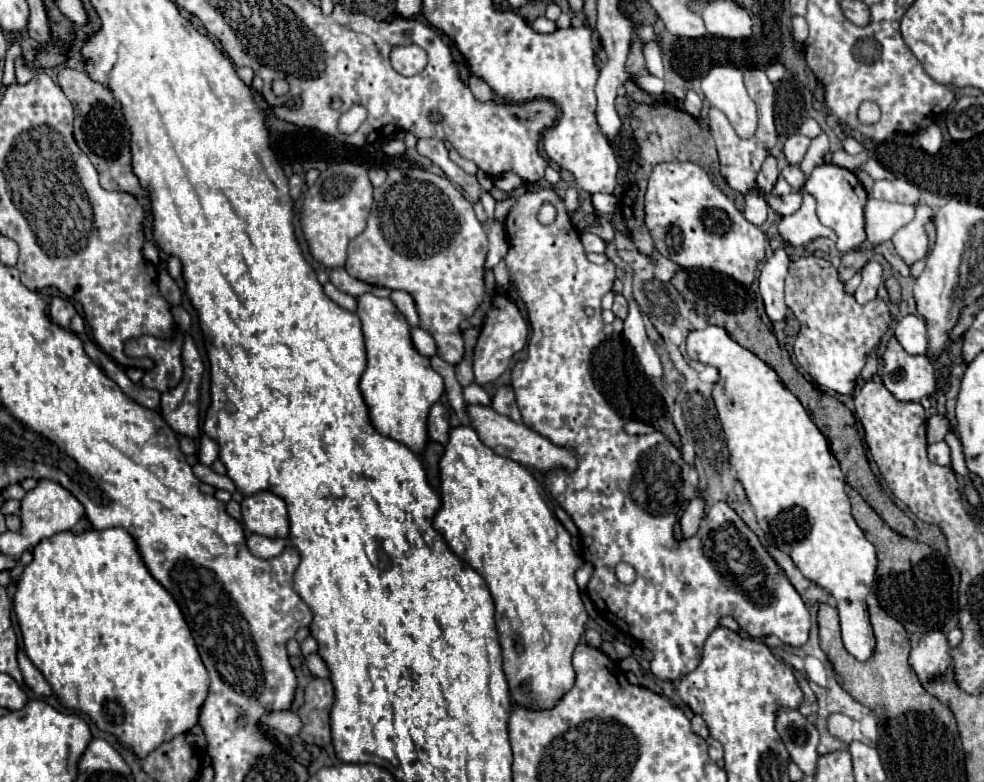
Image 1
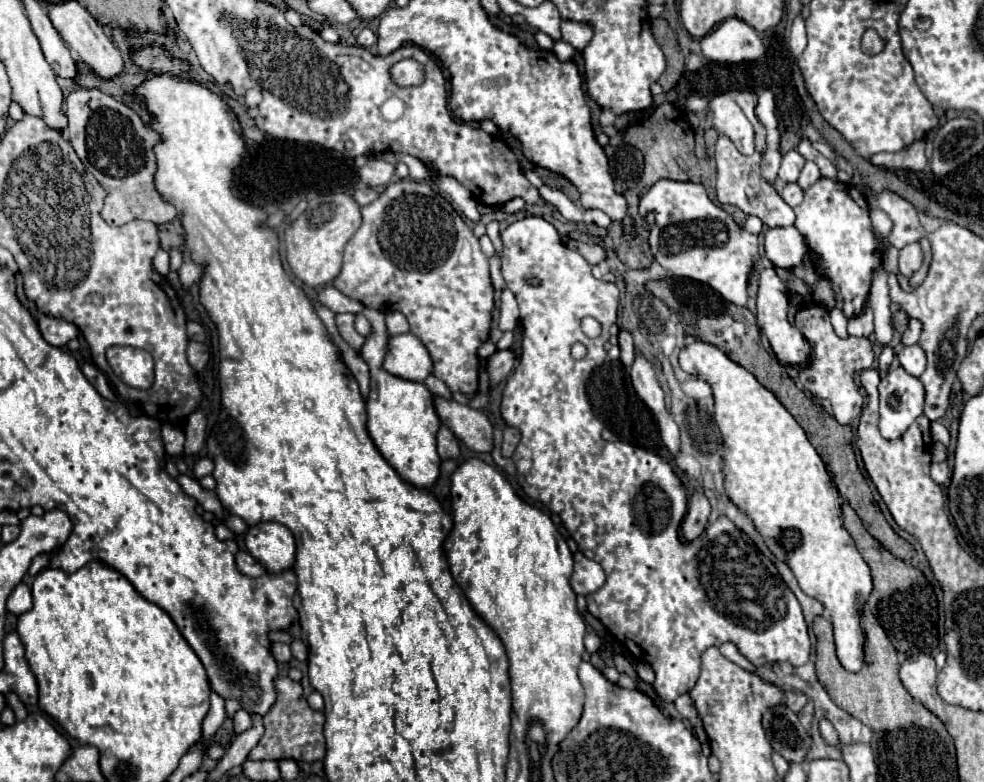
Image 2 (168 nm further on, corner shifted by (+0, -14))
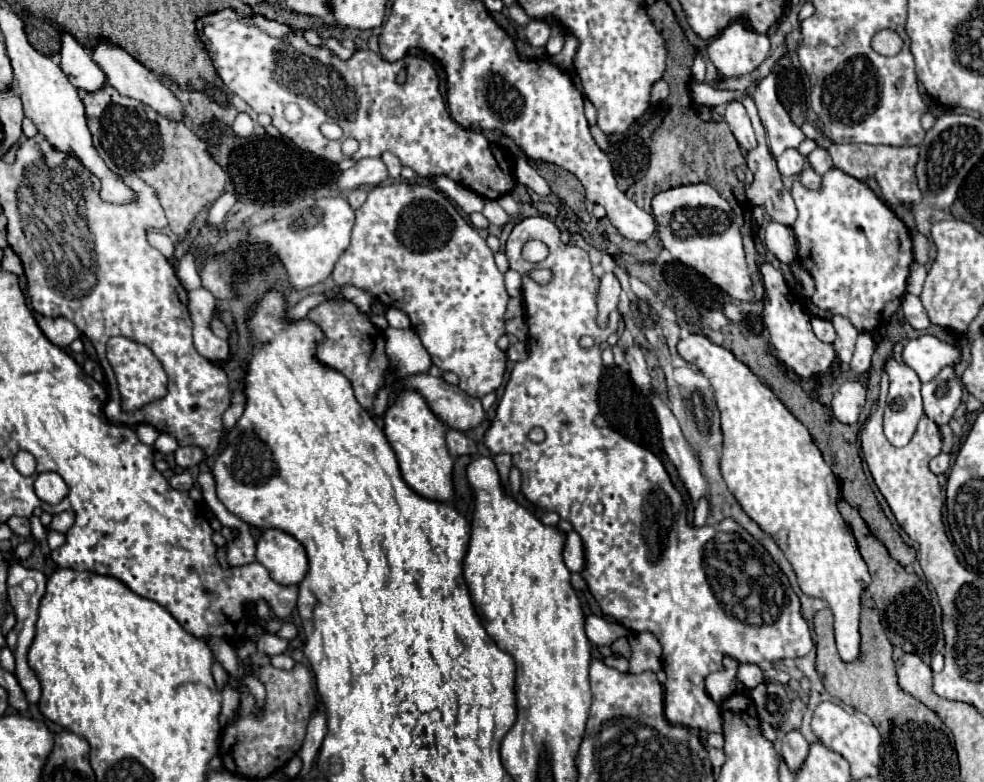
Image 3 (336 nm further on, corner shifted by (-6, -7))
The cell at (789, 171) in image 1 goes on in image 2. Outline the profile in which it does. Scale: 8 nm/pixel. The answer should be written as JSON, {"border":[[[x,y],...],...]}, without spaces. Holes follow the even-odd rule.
{"border":[[[807,162],[807,164],[803,166],[803,170],[801,170],[801,174],[799,174],[797,184],[801,186],[801,190],[807,190],[807,188],[809,188],[811,184],[815,184],[819,178],[821,178],[819,168],[817,168],[813,162]]]}

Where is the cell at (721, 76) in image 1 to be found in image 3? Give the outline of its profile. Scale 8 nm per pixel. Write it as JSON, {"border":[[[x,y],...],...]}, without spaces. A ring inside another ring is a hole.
{"border":[[[731,101],[727,105],[725,121],[727,121],[727,125],[729,125],[731,133],[735,135],[735,139],[737,139],[737,143],[739,143],[741,149],[751,151],[751,149],[757,147],[755,133],[753,133],[753,127],[751,127],[751,119],[749,119],[745,107],[739,101]]]}

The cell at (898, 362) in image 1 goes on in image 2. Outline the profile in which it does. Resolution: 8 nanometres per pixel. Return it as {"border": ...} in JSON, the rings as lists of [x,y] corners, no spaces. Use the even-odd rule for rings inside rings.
{"border":[[[901,366],[889,370],[879,382],[881,422],[879,430],[885,438],[899,438],[917,416],[923,414],[925,388],[919,378],[909,376]]]}

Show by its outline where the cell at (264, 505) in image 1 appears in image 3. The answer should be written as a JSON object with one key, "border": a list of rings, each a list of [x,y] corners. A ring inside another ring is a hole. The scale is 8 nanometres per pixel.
{"border":[[[279,529],[263,531],[257,541],[257,561],[279,585],[299,585],[309,569],[303,545]]]}

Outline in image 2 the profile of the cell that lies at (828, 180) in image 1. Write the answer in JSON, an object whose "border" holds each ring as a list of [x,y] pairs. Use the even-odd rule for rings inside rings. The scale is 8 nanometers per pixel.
{"border":[[[821,178],[805,192],[803,202],[795,206],[795,214],[795,226],[807,238],[809,248],[819,256],[819,274],[831,280],[835,298],[837,302],[841,302],[843,312],[849,318],[857,316],[867,300],[871,272],[879,264],[877,254],[881,250],[881,244],[871,228],[869,206],[863,192],[845,182]]]}

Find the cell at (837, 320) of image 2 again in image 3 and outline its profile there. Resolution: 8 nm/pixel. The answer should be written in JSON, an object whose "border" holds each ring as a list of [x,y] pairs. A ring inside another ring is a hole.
{"border":[[[763,263],[759,267],[761,277],[763,277],[763,285],[765,285],[765,311],[763,311],[763,319],[765,325],[771,333],[771,345],[777,349],[777,359],[783,361],[787,367],[791,367],[801,379],[811,379],[811,377],[821,377],[825,375],[833,363],[841,361],[841,363],[849,363],[851,359],[841,359],[841,357],[851,357],[855,351],[855,339],[857,333],[855,329],[849,325],[849,321],[845,317],[835,317],[835,329],[837,329],[837,339],[833,343],[815,343],[815,359],[811,359],[811,317],[809,315],[801,315],[795,319],[795,309],[801,309],[801,305],[795,301],[795,297],[791,295],[783,275],[779,269],[775,269],[771,263]]]}

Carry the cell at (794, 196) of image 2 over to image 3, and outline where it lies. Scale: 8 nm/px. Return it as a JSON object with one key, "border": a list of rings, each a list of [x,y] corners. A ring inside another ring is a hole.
{"border":[[[813,169],[801,171],[799,179],[801,179],[801,183],[803,183],[807,189],[821,189],[821,175],[815,173]]]}

